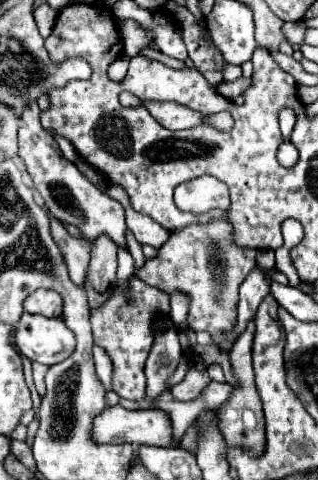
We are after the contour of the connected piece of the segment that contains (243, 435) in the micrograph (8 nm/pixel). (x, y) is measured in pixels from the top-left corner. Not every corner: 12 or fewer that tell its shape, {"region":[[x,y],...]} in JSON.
{"region":[[254,323],[228,353],[238,385],[214,413],[226,443],[264,449]]}

